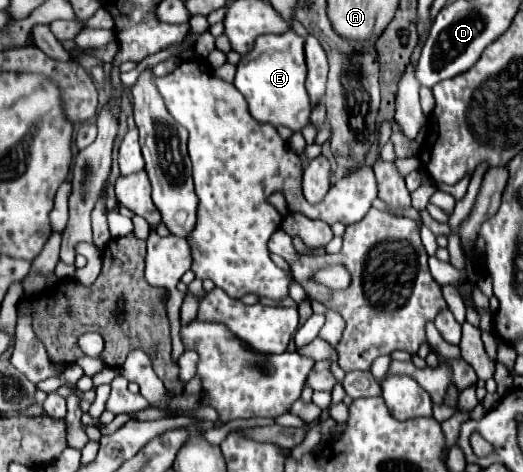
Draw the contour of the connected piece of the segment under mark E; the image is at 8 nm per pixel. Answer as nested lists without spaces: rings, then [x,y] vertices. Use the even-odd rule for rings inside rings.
[[[293,30],[285,34],[265,34],[259,36],[255,48],[247,52],[239,64],[235,74],[235,88],[245,96],[249,104],[249,112],[255,120],[263,124],[287,126],[293,132],[301,130],[309,122],[311,100],[305,90],[305,54],[303,54],[303,38]]]

